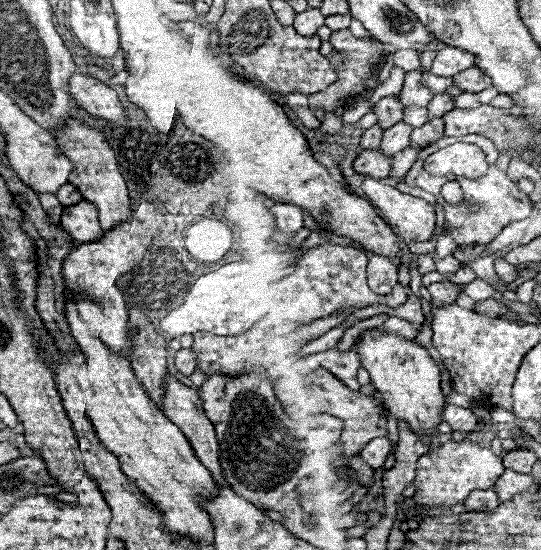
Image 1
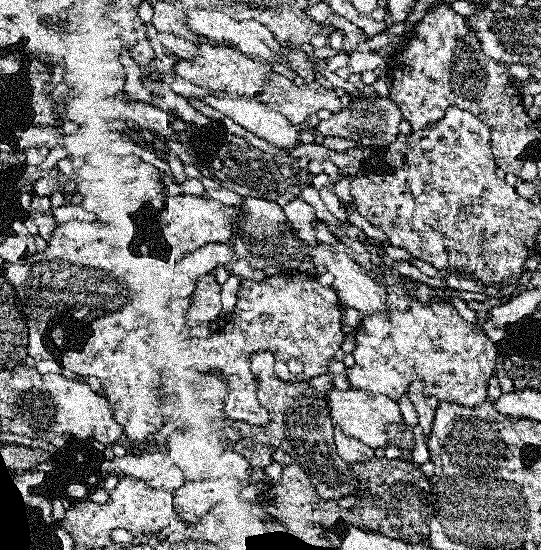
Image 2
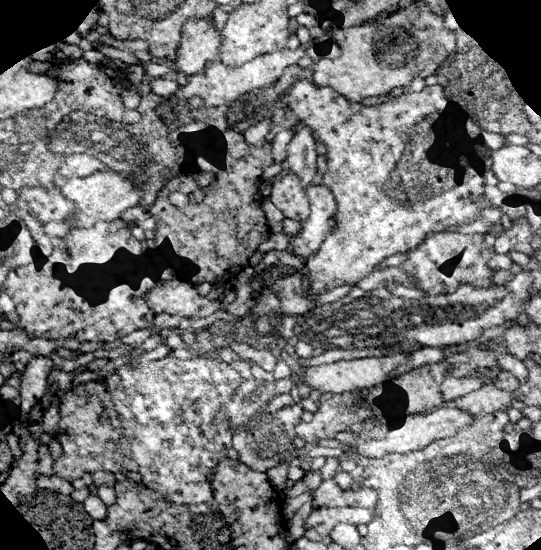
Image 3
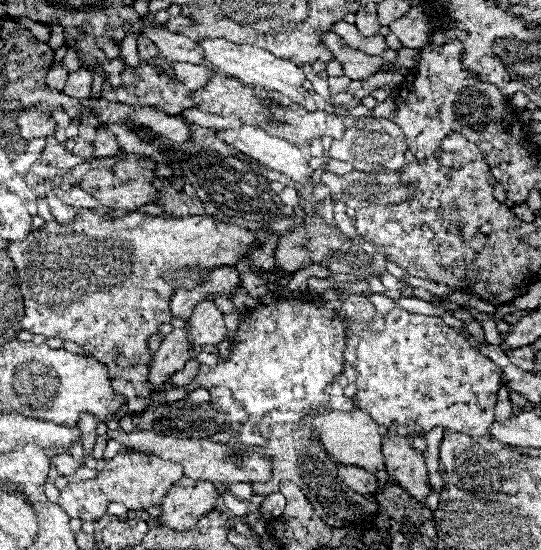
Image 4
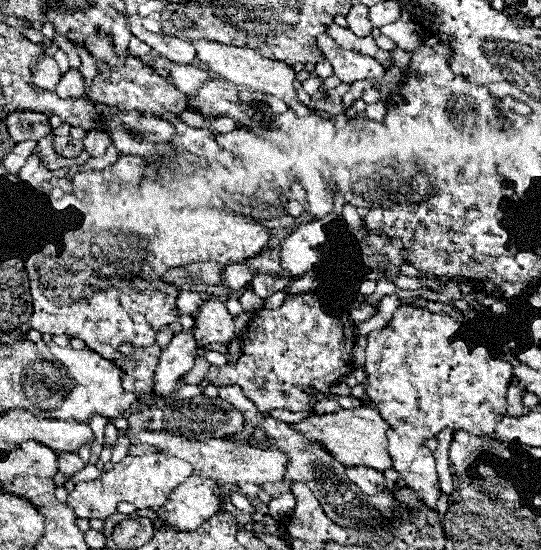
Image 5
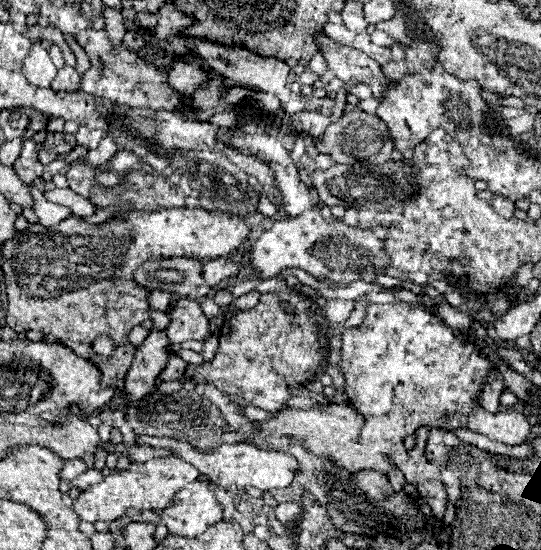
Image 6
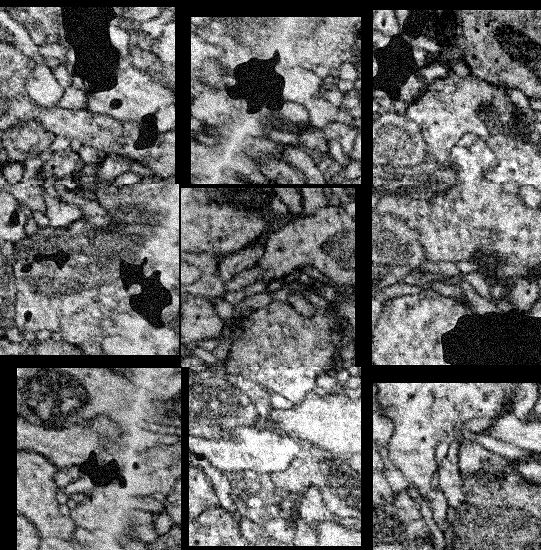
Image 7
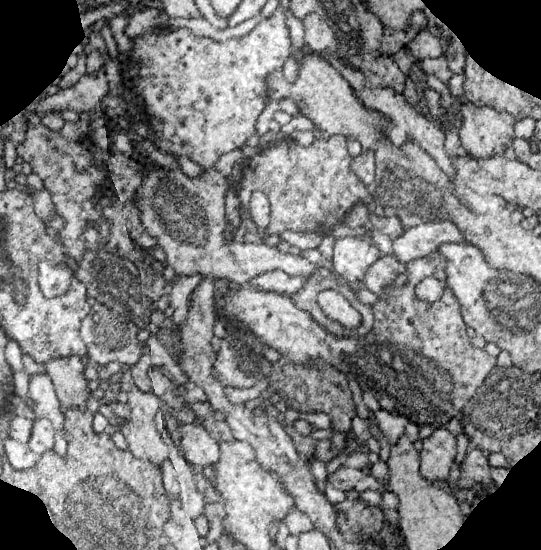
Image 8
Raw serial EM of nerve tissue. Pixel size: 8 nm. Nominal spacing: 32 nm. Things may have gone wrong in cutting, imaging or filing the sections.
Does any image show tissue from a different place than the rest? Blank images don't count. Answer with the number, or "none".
1

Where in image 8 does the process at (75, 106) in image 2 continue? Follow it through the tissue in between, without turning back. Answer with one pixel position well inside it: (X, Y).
(297, 521)

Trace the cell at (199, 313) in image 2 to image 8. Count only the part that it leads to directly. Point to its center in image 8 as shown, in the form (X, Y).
(353, 255)

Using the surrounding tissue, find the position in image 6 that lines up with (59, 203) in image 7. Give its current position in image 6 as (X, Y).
(50, 203)

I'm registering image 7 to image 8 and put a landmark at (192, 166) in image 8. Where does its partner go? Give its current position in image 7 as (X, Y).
(397, 291)

